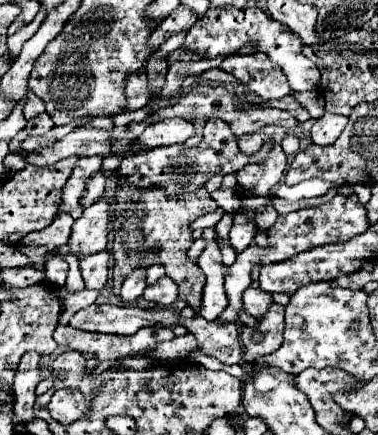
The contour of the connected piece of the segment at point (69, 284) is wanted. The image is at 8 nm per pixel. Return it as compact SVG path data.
M63 245L54 249L47 250L44 255L44 263L52 253L62 255L69 263L69 278L66 280L65 287L68 291L81 291L85 288L79 268L79 260L70 252L69 246Z

